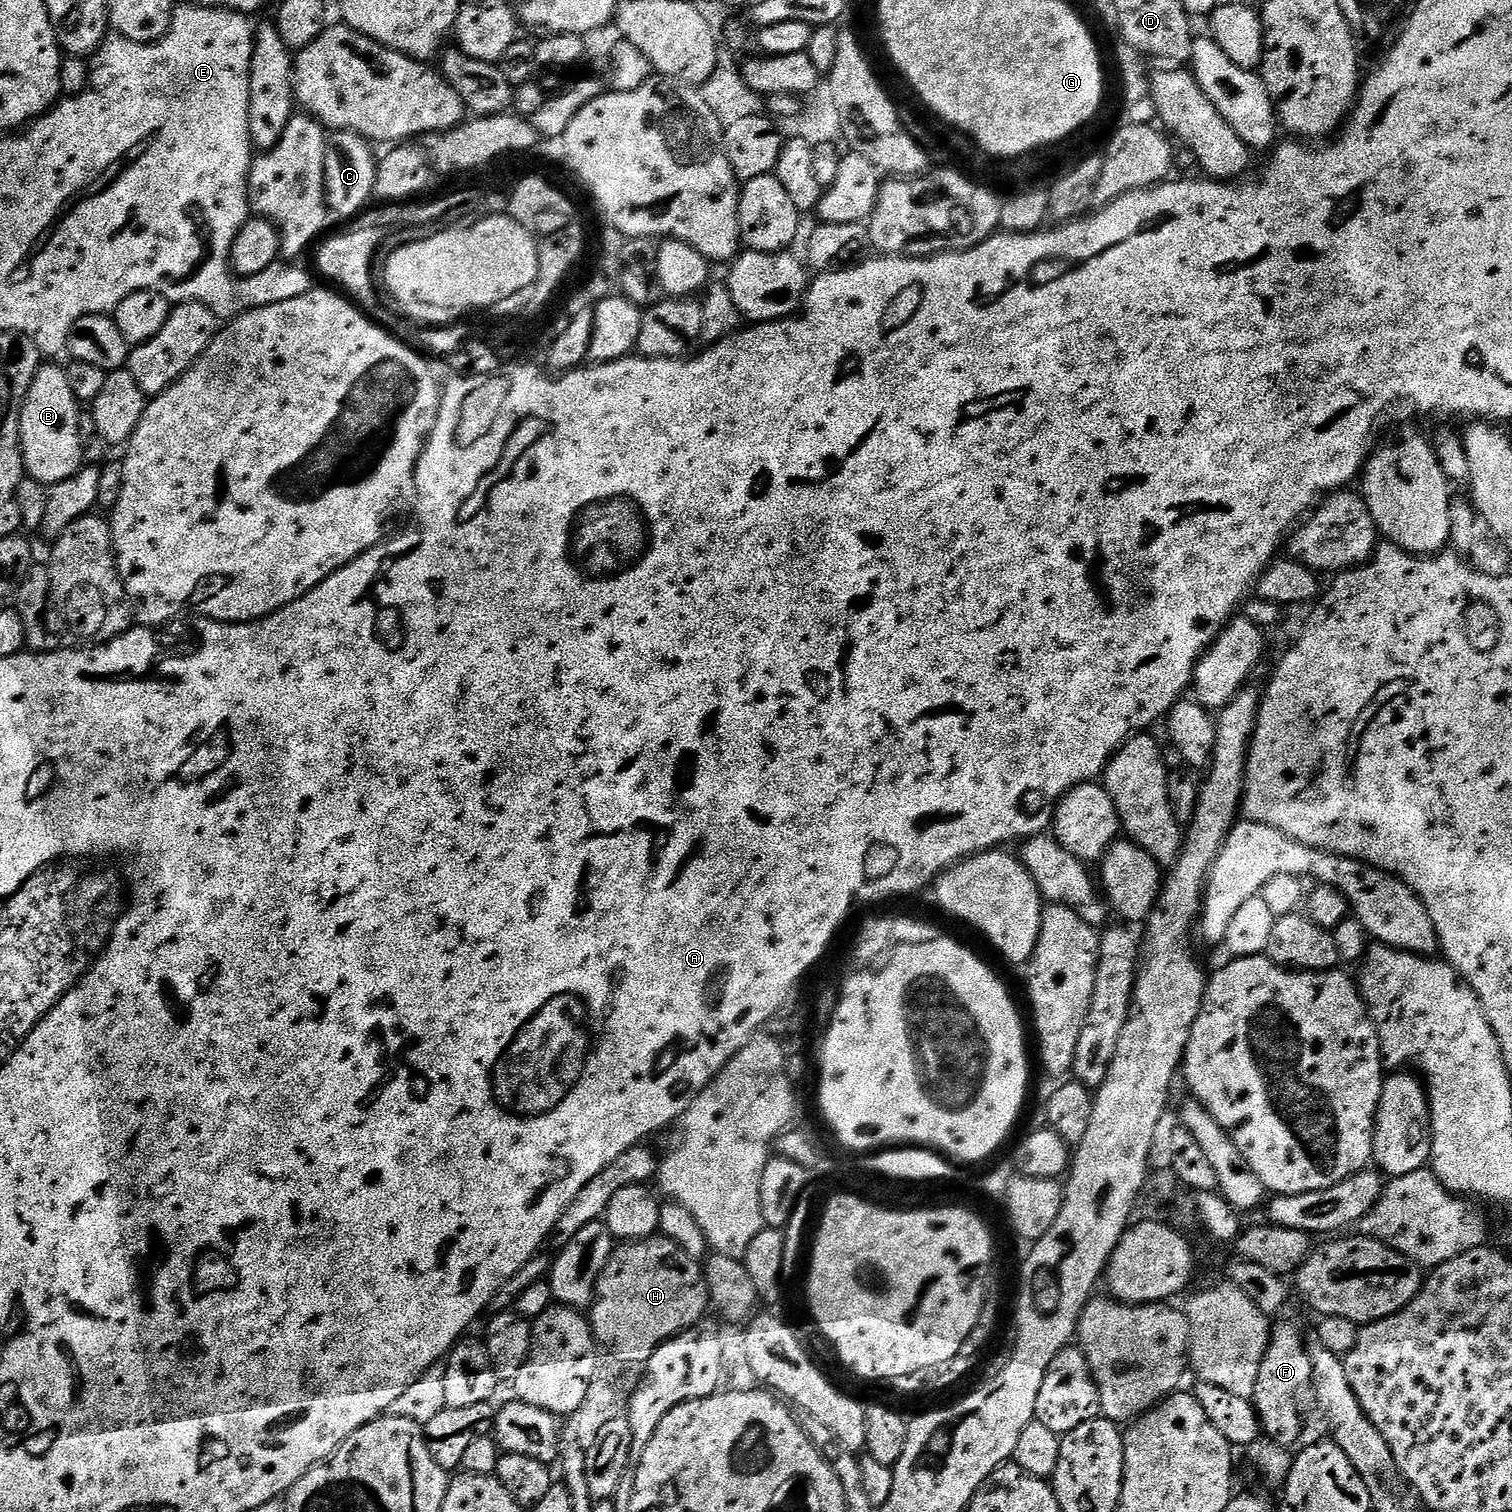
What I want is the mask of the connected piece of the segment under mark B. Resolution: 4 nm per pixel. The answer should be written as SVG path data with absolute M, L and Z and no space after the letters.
M56 362L45 363L28 387L24 407L20 409L20 451L24 453L24 471L31 479L51 486L79 472L84 460L80 434L81 405L68 381L67 371Z

